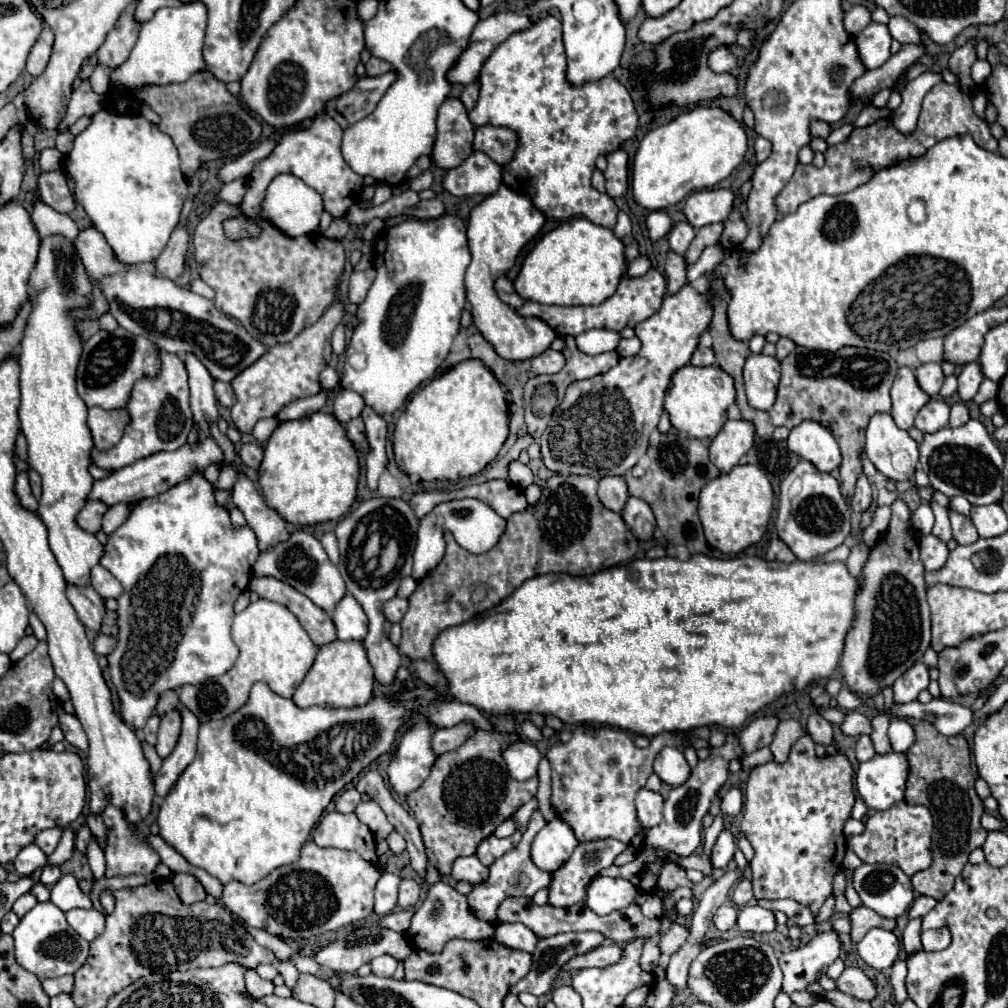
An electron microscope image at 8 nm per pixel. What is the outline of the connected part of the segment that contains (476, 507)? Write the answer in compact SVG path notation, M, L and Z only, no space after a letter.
M476 498L448 500L448 502L434 506L434 510L420 520L418 542L416 542L416 550L414 550L414 572L412 572L414 580L422 580L428 572L432 572L442 562L444 546L446 546L444 530L450 530L454 534L456 542L460 542L460 546L466 548L468 552L484 554L498 544L500 536L506 530L506 522L492 508L488 508L484 502L480 502Z

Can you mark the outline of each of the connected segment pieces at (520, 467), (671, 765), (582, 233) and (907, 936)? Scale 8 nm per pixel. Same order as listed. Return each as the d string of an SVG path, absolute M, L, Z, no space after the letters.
M514 460L510 464L510 482L518 484L520 488L526 488L528 484L532 484L532 472L530 472L530 468L524 466L522 462Z
M664 746L654 760L654 772L662 782L670 786L680 786L690 778L692 768L688 766L684 754L676 746Z
M572 218L544 234L526 254L514 280L516 292L524 300L538 304L586 306L600 304L612 292L624 272L624 244L612 230L596 226L586 218Z
M914 918L914 920L910 920L908 926L906 926L906 932L904 932L904 950L906 950L908 956L922 950L920 932L922 932L922 918Z

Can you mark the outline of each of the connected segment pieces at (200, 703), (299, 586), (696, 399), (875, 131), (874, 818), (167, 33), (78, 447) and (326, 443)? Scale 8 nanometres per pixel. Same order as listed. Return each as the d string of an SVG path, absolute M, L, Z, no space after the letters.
M256 600L246 610L234 616L232 638L240 650L236 664L222 676L212 678L204 684L188 684L180 688L180 702L192 710L200 722L208 718L224 718L248 700L248 692L254 682L266 682L272 692L292 698L294 690L310 670L318 646L310 640L298 618L282 604L270 600Z
M294 530L290 532L288 540L276 544L270 550L260 552L256 564L252 566L252 576L272 576L286 582L294 586L298 592L302 592L304 596L308 596L316 606L320 606L328 614L334 610L336 602L346 594L346 584L338 568L328 560L318 538L306 530Z
M712 364L706 368L698 368L698 366L682 366L674 376L672 376L672 384L666 392L666 400L664 400L664 408L670 414L670 422L672 426L688 436L688 438L714 438L724 422L728 420L726 410L728 406L732 406L736 400L736 390L734 390L734 380L730 374L726 374L720 366Z
M938 82L926 94L926 98L922 102L922 112L920 112L918 126L916 126L914 134L910 134L910 136L900 134L892 126L890 120L878 120L878 122L874 122L874 124L870 124L866 128L854 128L854 132L850 134L850 138L846 142L828 148L828 152L824 154L826 156L824 168L814 168L812 164L798 164L792 180L778 194L776 206L778 206L780 214L790 214L790 212L796 212L796 208L800 204L812 200L814 196L850 192L850 190L870 182L874 172L878 172L882 168L888 168L888 166L894 166L898 162L904 162L908 158L920 158L936 142L952 138L952 136L960 136L960 134L970 134L974 138L974 142L984 150L990 150L990 152L998 150L998 142L990 134L988 124L974 114L970 96L960 92L958 86Z
M898 802L892 808L884 812L874 812L866 820L866 830L860 836L848 838L848 848L852 848L862 862L886 862L886 864L896 864L902 868L906 876L914 876L920 870L928 870L932 866L932 830L934 830L934 820L932 814L926 806L920 804L908 804L908 802Z
M202 2L184 4L180 8L160 8L152 20L144 22L136 46L130 58L112 70L110 92L134 96L144 86L166 86L172 82L186 82L192 74L206 68L202 58L204 30L206 30L206 6Z
M48 236L42 240L40 254L36 268L30 276L30 298L34 300L34 308L28 316L24 340L20 344L20 388L22 388L22 402L20 402L20 426L28 440L28 464L34 468L42 478L42 497L39 501L38 515L48 528L50 548L70 584L90 584L90 570L98 564L104 546L96 540L94 534L84 532L76 526L76 512L84 506L86 496L92 488L94 478L88 474L90 464L90 448L94 446L92 434L86 426L86 404L76 394L76 366L80 360L80 338L74 330L74 322L66 316L66 312L74 306L84 306L88 302L88 294L92 290L92 282L80 264L80 258L70 240L64 236Z
M314 412L306 418L282 422L272 432L264 446L264 460L258 472L266 504L286 522L308 526L314 522L338 520L350 510L356 500L360 466L346 428L336 416Z

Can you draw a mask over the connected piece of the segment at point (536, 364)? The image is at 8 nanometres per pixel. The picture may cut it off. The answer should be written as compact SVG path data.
M548 348L548 352L532 358L532 372L534 374L556 374L564 368L566 358L562 352Z

